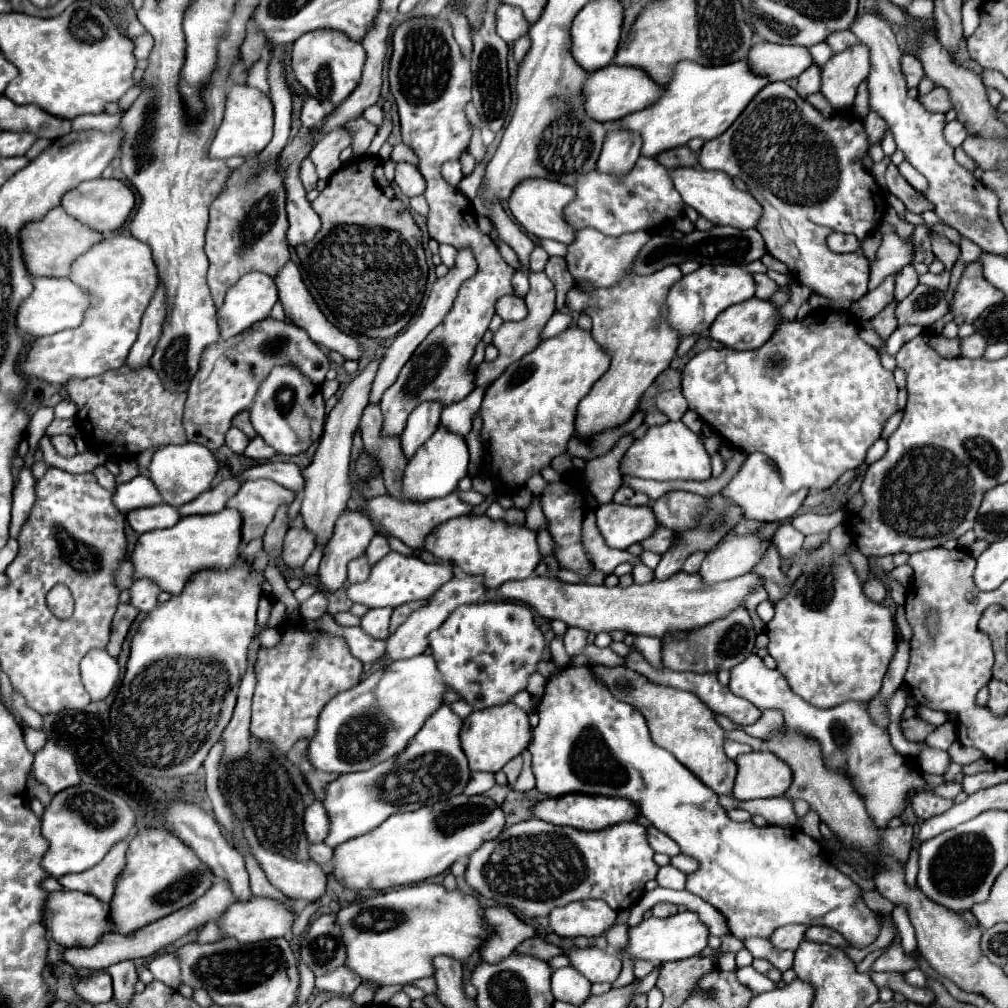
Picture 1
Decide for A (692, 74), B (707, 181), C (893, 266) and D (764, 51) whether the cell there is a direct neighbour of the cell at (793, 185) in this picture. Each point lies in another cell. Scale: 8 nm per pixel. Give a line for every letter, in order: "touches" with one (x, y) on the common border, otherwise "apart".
A: touches (738, 115)
B: touches (757, 203)
C: touches (868, 276)
D: touches (778, 80)

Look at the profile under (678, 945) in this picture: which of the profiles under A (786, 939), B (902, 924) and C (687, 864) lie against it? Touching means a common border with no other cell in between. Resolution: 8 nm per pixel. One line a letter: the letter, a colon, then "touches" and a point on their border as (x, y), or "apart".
A: apart
B: apart
C: apart

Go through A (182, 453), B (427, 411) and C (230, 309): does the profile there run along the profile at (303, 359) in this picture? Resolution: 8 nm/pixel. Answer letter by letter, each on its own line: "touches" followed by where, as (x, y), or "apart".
A: touches (201, 445)
B: apart
C: touches (245, 330)

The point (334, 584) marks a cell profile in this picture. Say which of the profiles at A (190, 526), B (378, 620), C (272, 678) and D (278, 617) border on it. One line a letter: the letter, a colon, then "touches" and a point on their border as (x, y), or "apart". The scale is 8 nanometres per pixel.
A: apart
B: apart
C: apart
D: apart

